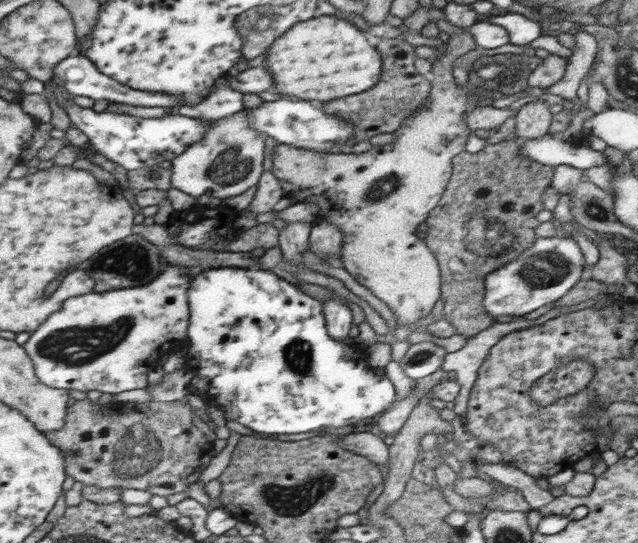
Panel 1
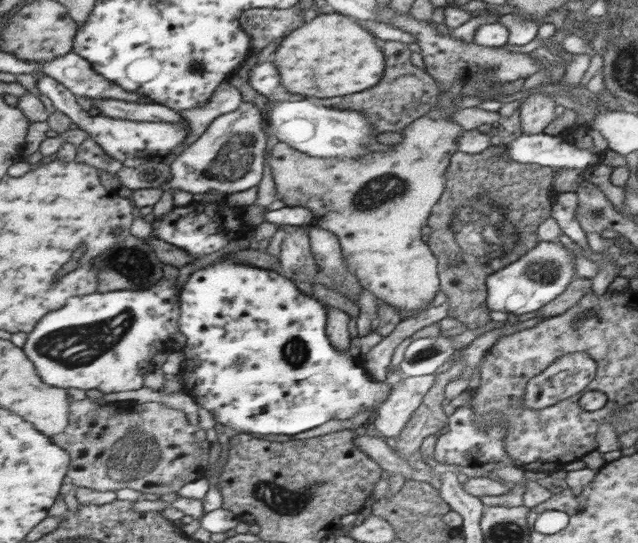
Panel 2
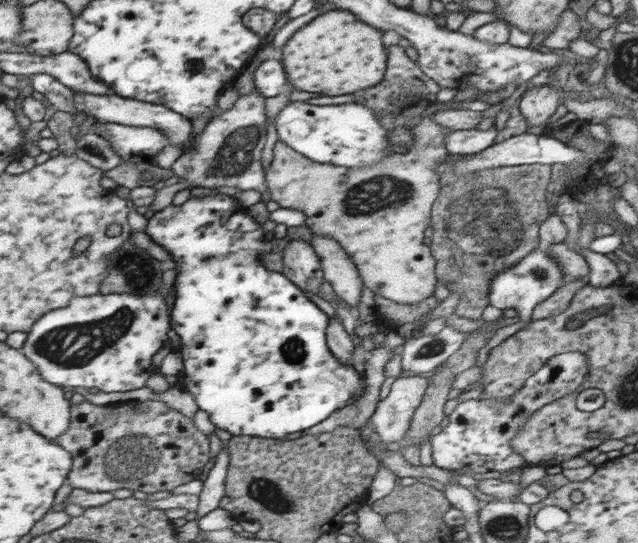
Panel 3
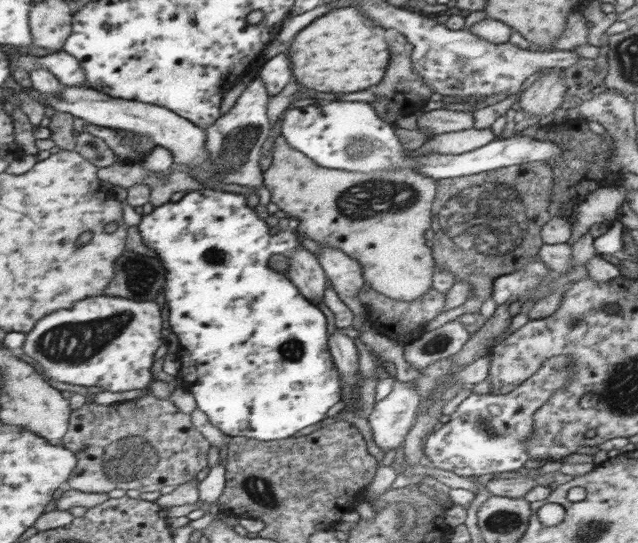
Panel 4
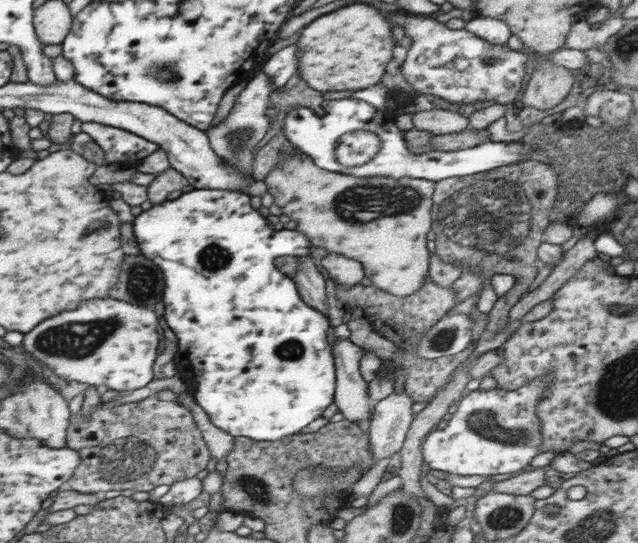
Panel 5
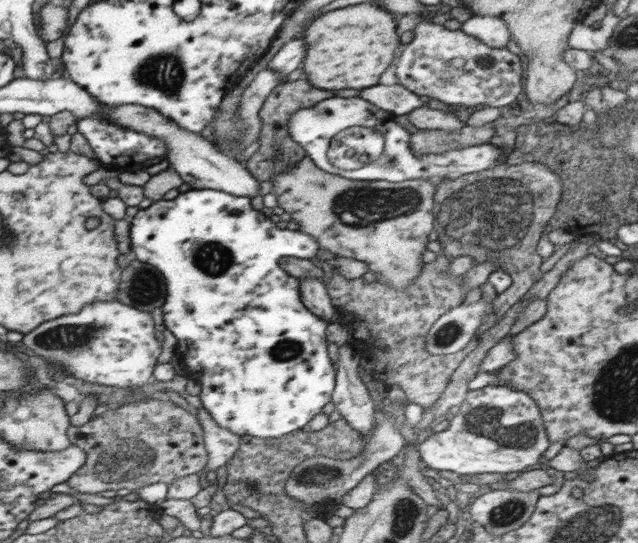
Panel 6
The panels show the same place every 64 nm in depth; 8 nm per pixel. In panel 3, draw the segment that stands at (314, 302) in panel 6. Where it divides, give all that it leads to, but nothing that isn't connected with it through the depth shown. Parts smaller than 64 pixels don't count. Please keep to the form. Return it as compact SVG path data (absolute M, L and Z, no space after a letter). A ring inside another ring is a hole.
M288 240L282 250L284 269L282 274L298 288L318 294L320 285L325 282L320 269L318 256L311 244L304 240Z

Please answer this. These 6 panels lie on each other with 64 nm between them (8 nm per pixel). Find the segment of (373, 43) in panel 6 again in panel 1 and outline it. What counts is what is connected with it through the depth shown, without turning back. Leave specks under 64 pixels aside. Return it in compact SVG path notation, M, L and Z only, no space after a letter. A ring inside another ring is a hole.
M317 15L294 24L274 40L266 56L266 68L280 94L318 105L372 88L381 79L382 65L381 54L366 42L364 32L350 20L334 15Z

